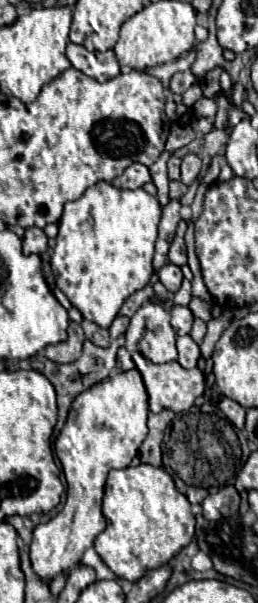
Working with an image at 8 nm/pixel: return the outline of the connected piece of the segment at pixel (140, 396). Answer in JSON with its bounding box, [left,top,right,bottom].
[30,368,148,580]

